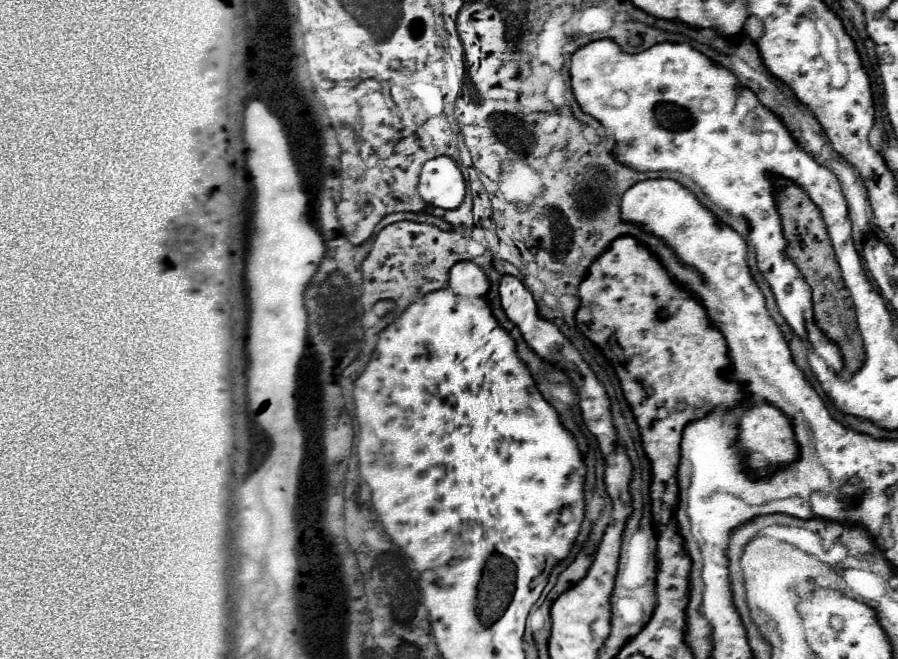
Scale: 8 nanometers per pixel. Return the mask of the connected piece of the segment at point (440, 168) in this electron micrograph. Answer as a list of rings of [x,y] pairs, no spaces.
[[[434,157],[424,163],[418,183],[420,197],[442,209],[456,209],[464,199],[464,177],[450,157]]]

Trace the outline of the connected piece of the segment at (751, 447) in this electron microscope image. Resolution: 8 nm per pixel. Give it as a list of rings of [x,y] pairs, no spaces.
[[[758,405],[750,411],[744,411],[742,419],[740,419],[740,443],[744,449],[748,449],[752,453],[752,471],[756,475],[766,475],[770,471],[770,467],[778,465],[788,465],[792,461],[796,461],[798,457],[798,447],[794,441],[794,431],[792,431],[792,423],[788,417],[784,417],[776,407],[772,405]]]

